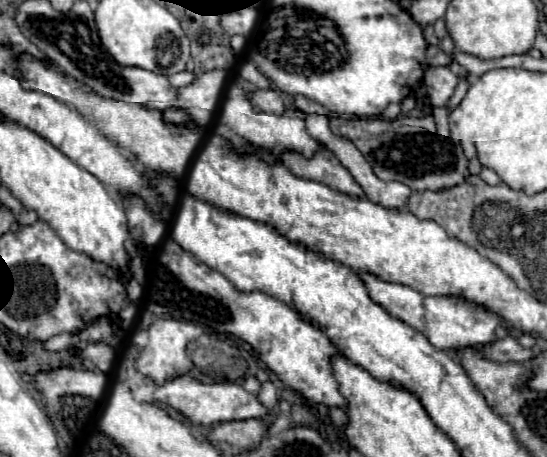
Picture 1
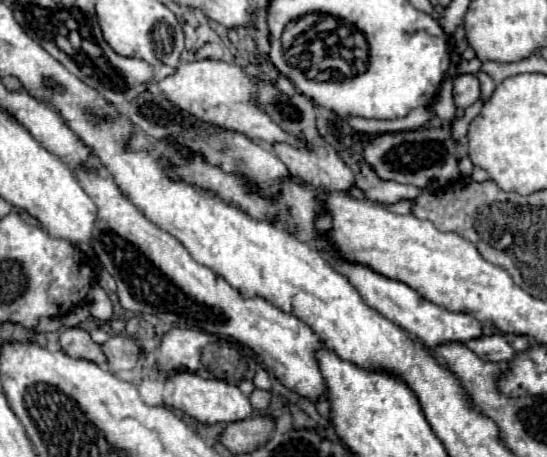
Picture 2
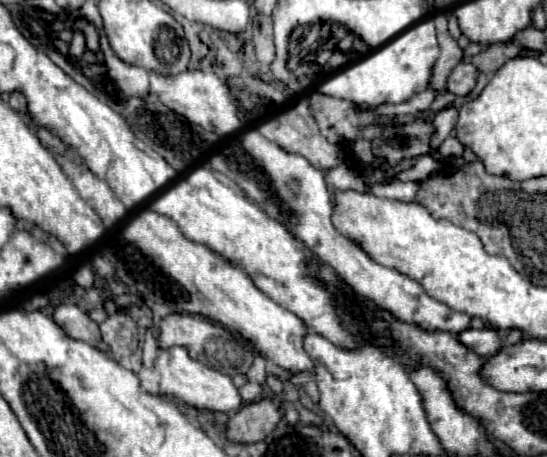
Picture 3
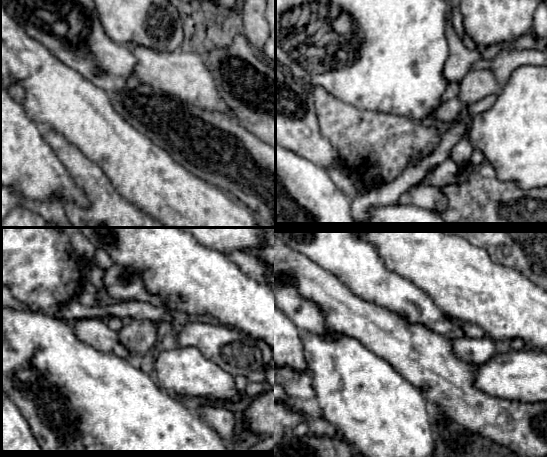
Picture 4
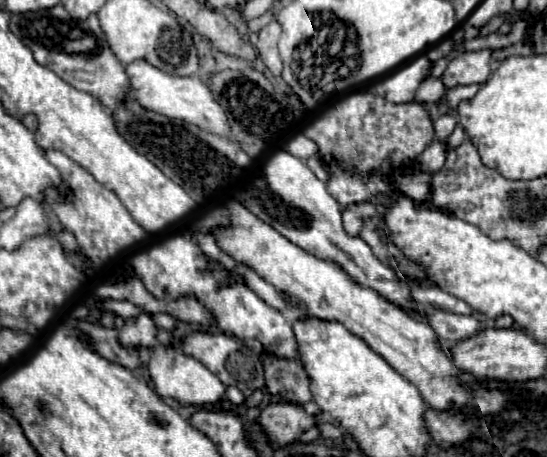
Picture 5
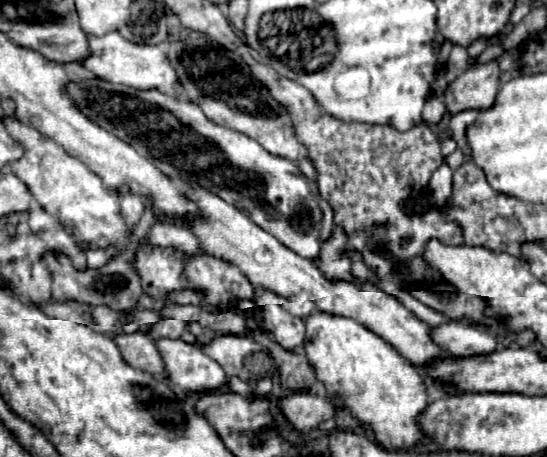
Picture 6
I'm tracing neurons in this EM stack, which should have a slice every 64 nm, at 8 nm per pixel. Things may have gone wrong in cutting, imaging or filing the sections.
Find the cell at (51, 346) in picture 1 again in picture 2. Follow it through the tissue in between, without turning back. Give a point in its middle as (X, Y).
(48, 325)

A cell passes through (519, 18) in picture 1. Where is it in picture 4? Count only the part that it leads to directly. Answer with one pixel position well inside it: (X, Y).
(497, 6)

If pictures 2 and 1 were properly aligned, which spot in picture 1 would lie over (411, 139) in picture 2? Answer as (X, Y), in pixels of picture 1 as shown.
(412, 136)

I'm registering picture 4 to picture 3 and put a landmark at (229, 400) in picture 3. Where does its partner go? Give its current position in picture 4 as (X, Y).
(235, 399)

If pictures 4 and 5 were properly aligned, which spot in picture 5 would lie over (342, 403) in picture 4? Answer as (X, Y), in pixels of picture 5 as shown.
(345, 407)

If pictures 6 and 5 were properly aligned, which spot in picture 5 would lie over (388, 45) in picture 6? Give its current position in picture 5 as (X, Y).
(405, 47)

